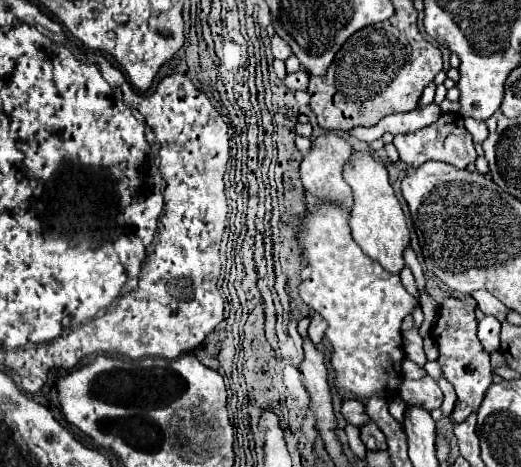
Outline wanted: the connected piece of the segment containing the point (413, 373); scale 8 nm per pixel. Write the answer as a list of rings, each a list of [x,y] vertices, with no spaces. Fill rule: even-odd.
[[[405,359],[402,364],[402,374],[404,378],[419,380],[427,375],[423,367],[418,366],[409,359]]]

